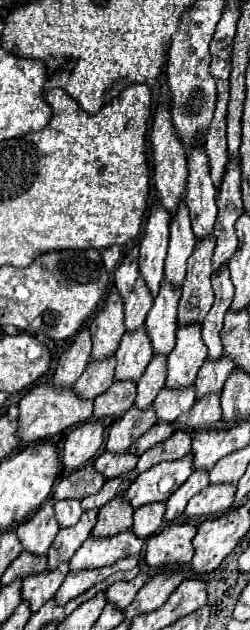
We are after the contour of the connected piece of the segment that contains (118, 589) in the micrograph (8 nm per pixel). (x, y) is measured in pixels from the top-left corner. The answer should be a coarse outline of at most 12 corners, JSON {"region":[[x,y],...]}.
{"region":[[138,574],[130,582],[114,582],[108,602],[124,610],[148,580]]}

